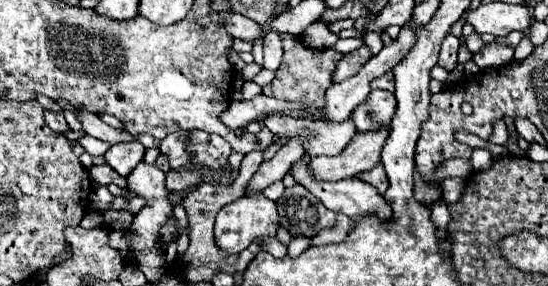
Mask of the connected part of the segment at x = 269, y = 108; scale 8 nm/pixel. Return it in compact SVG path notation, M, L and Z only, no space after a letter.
M259 94L251 100L231 102L229 108L221 114L221 120L229 128L237 130L237 128L245 128L253 120L263 120L271 112L283 112L283 110L301 110L301 104L287 104L277 98L269 98L269 96Z

